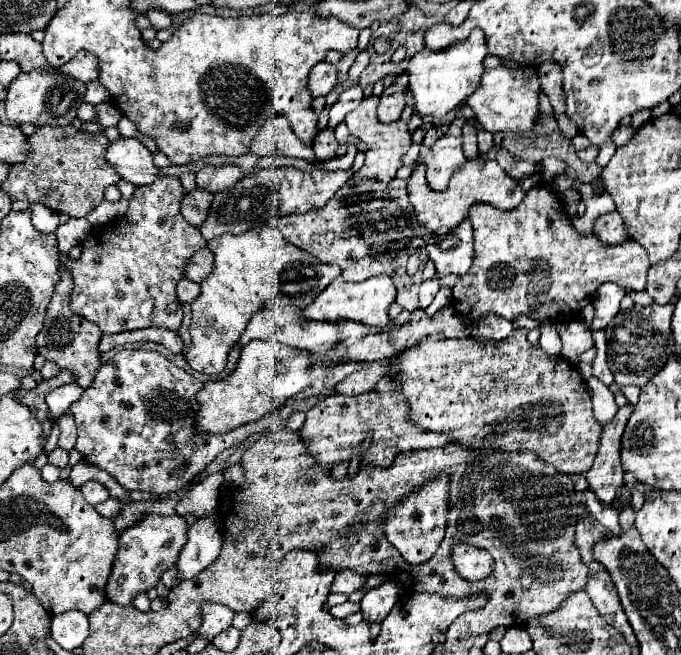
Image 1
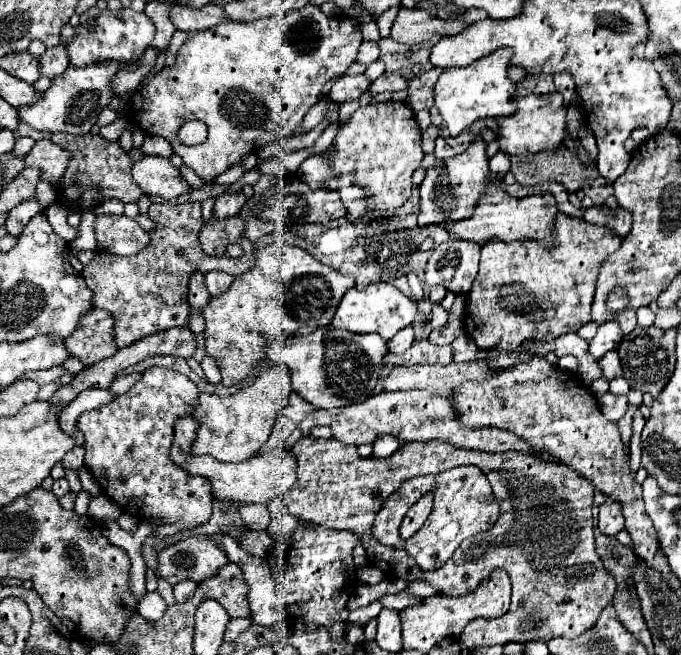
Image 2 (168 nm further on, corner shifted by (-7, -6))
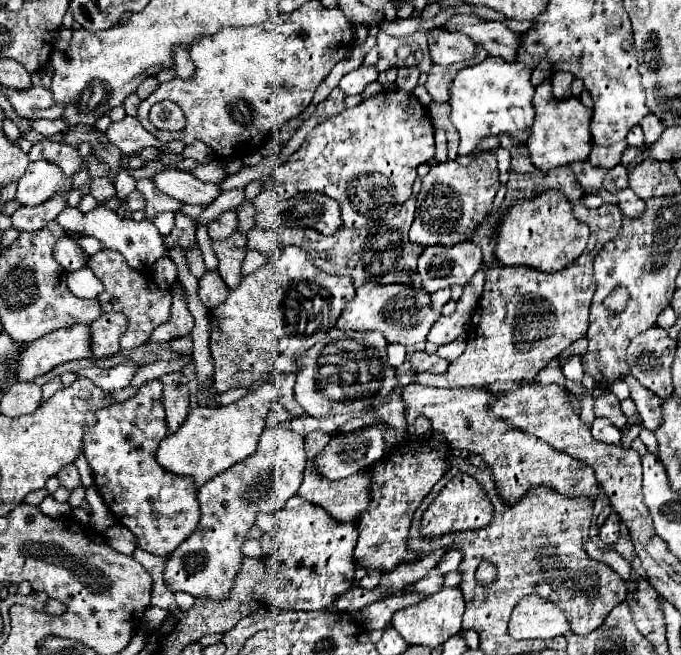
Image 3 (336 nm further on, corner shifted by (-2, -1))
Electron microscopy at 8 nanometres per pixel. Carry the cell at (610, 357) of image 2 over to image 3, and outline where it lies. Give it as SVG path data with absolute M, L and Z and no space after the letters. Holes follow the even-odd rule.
M625 377L627 385L631 387L631 399L635 401L637 405L637 413L641 415L641 421L643 421L643 427L649 429L649 431L655 431L659 429L661 425L661 399L655 397L655 393L651 393L649 389L643 389L643 385L639 385L635 381L635 377Z

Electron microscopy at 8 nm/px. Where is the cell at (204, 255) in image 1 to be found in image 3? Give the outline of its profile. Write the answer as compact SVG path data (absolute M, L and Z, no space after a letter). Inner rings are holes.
M211 271L211 273L205 273L205 275L199 279L197 295L199 295L201 303L203 303L207 309L215 309L215 307L221 305L223 299L229 297L229 289L227 289L227 285L223 283L223 279L219 277L219 273Z

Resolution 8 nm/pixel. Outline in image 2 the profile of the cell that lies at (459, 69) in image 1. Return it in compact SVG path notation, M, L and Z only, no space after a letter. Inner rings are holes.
M500 48L484 58L478 58L476 62L472 62L472 66L442 70L434 84L434 106L438 108L444 126L450 130L450 136L458 136L474 120L488 116L508 116L514 112L514 106L510 102L514 84L506 76L508 64L508 52Z

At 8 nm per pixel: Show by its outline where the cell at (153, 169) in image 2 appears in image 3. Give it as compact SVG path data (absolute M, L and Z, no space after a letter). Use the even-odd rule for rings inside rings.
M165 169L159 175L155 175L151 181L165 195L183 203L191 203L191 205L207 207L223 193L219 183L203 183L187 171Z

